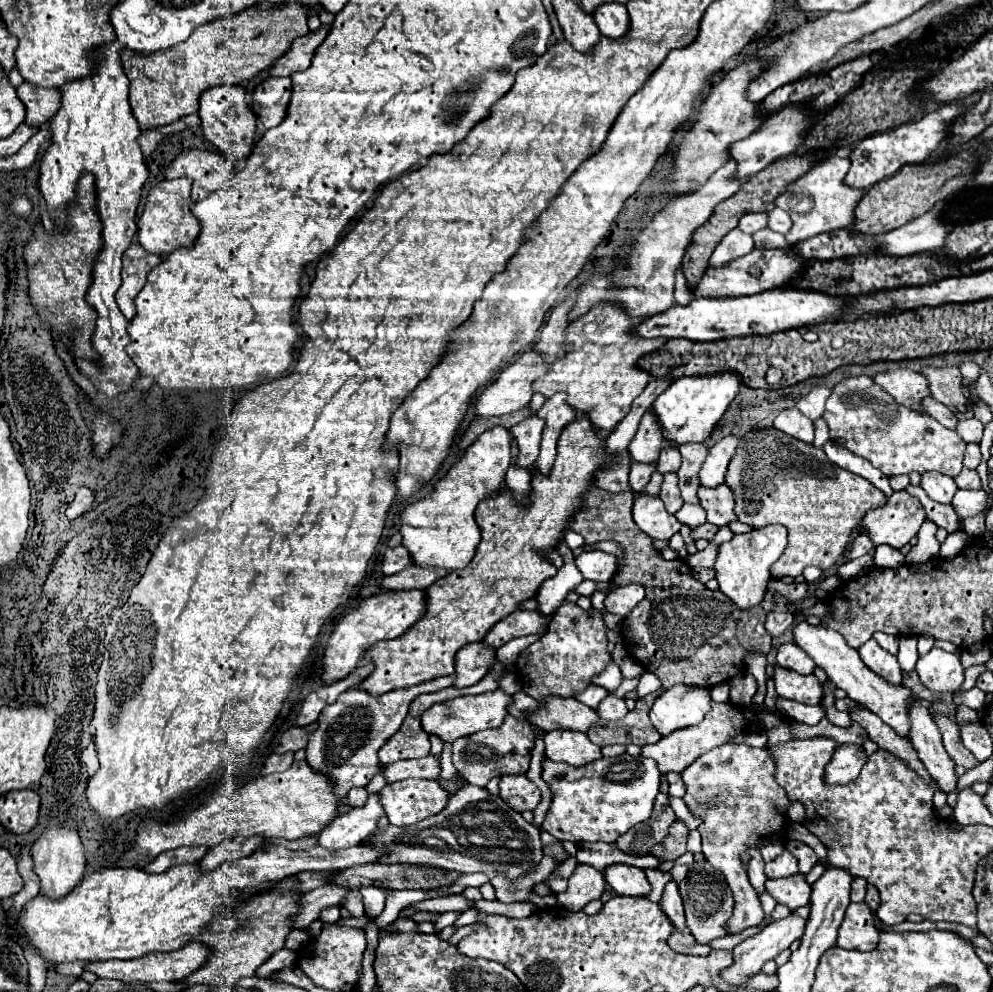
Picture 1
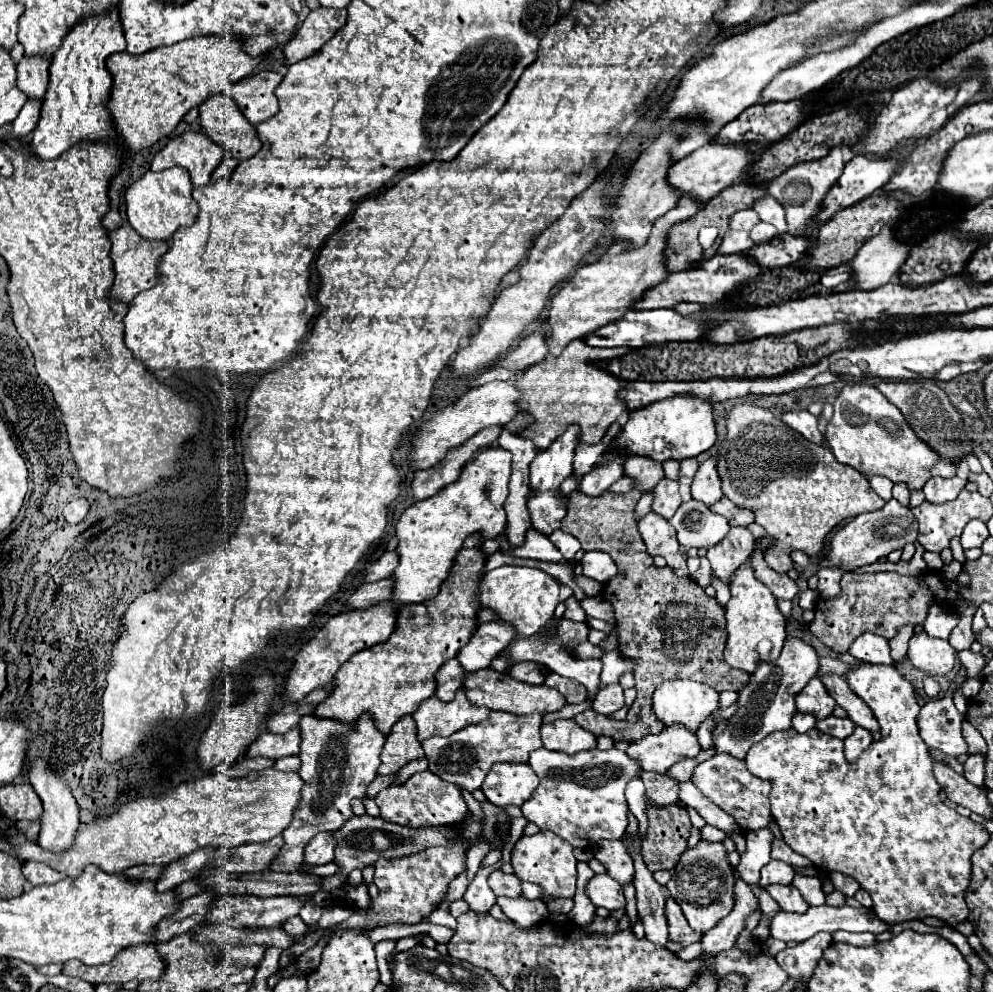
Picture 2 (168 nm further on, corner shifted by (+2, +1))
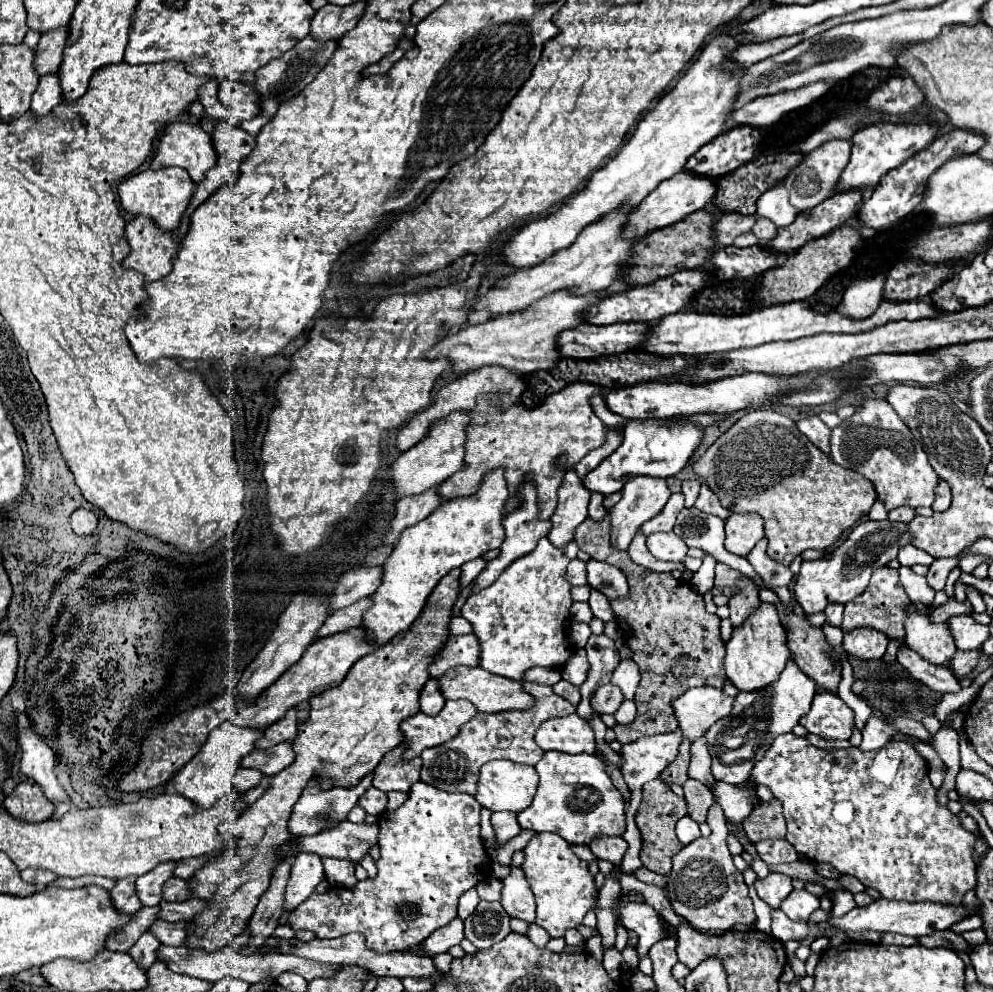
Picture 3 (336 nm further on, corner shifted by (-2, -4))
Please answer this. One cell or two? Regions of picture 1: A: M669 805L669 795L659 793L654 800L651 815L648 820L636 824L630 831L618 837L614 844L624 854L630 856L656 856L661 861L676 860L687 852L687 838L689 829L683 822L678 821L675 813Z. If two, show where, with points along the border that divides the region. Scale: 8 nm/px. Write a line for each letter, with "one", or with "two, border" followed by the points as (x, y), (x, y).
A: two, border (676, 819), (669, 827), (668, 833), (664, 838), (650, 850), (651, 854)

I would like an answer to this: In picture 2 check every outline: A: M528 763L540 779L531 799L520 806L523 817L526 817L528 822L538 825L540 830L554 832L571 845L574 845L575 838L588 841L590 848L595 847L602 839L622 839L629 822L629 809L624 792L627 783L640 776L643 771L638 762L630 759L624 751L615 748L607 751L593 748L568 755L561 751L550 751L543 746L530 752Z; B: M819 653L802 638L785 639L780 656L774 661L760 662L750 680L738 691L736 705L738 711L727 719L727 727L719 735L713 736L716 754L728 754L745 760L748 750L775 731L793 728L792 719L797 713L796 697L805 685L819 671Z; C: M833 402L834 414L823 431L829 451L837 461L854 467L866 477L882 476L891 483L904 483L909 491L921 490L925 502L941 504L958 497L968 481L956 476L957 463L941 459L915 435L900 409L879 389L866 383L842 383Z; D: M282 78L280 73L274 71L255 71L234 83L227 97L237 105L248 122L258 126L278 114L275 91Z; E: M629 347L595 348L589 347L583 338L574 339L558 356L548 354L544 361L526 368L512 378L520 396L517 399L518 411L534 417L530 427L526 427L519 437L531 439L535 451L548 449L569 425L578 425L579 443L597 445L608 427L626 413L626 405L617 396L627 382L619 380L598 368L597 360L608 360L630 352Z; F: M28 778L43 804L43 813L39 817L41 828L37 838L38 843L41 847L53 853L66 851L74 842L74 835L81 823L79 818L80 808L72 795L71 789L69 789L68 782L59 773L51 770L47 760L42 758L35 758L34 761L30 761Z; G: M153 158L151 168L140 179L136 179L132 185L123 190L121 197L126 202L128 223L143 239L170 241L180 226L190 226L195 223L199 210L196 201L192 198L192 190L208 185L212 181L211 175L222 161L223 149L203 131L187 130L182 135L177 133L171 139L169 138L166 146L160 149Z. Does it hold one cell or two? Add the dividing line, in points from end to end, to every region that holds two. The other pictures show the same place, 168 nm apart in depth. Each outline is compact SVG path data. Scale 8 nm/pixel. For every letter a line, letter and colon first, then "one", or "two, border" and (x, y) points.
A: one
B: one
C: two, border (955, 476), (932, 476), (920, 489)
D: one
E: one
F: one
G: two, border (151, 168), (158, 171), (170, 166), (182, 166), (188, 172), (193, 187)

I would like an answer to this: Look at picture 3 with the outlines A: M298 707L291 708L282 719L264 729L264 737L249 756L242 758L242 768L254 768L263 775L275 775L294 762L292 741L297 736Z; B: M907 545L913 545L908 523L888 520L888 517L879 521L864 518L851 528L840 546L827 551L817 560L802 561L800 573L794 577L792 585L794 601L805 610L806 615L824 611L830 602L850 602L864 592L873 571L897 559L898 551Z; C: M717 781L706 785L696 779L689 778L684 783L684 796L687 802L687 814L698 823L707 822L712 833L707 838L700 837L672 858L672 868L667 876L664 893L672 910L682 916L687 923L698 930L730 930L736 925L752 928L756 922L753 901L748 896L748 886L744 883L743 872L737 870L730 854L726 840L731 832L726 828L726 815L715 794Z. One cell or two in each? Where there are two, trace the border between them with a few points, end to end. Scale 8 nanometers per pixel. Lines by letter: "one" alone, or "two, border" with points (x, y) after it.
A: two, border (290, 743), (284, 740), (275, 743), (267, 749), (256, 748)
B: one
C: two, border (705, 785), (712, 795), (712, 801), (706, 812), (705, 821)

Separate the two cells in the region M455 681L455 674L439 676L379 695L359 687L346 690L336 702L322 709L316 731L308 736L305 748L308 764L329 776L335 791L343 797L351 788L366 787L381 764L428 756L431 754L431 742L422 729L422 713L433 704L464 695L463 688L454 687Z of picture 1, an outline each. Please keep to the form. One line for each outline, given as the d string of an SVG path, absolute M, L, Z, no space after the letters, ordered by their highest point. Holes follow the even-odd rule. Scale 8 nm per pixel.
M455 674L439 676L409 688L379 695L373 695L359 687L346 690L336 702L322 709L317 719L316 731L308 736L308 745L305 748L308 764L317 772L329 776L335 785L335 791L341 797L351 788L366 787L381 766L378 757L380 748L400 731L413 700L422 694L454 687L455 681Z
M450 687L443 691L422 694L409 706L409 712L397 731L388 742L380 748L378 757L381 764L387 765L398 760L422 758L431 754L429 735L422 729L421 716L433 704L446 702L464 695L463 688Z

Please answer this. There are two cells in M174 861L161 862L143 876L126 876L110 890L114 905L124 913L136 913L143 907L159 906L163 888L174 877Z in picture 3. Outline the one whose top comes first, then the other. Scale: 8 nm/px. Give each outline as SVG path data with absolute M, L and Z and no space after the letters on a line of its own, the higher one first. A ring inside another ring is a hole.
M174 861L161 862L156 868L137 877L137 896L143 907L159 906L163 902L163 888L174 877Z
M126 876L116 881L110 890L114 905L124 913L136 913L142 907L137 896L137 876Z

